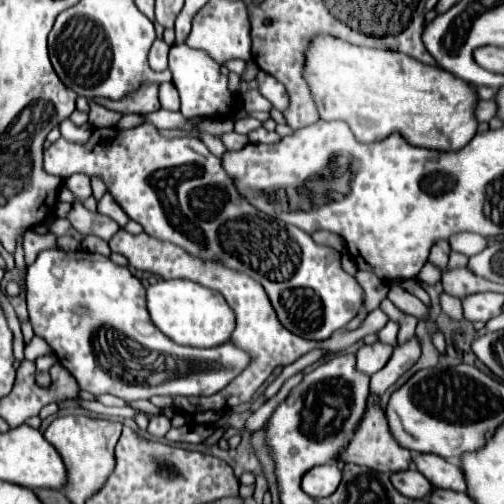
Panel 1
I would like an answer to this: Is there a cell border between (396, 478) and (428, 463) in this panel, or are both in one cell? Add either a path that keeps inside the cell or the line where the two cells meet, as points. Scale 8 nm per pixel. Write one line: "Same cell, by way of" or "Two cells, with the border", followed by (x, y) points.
Two cells, with the border (412, 467), (418, 470), (418, 472), (421, 472), (426, 477), (426, 480), (430, 481), (430, 484), (433, 486), (433, 488)

